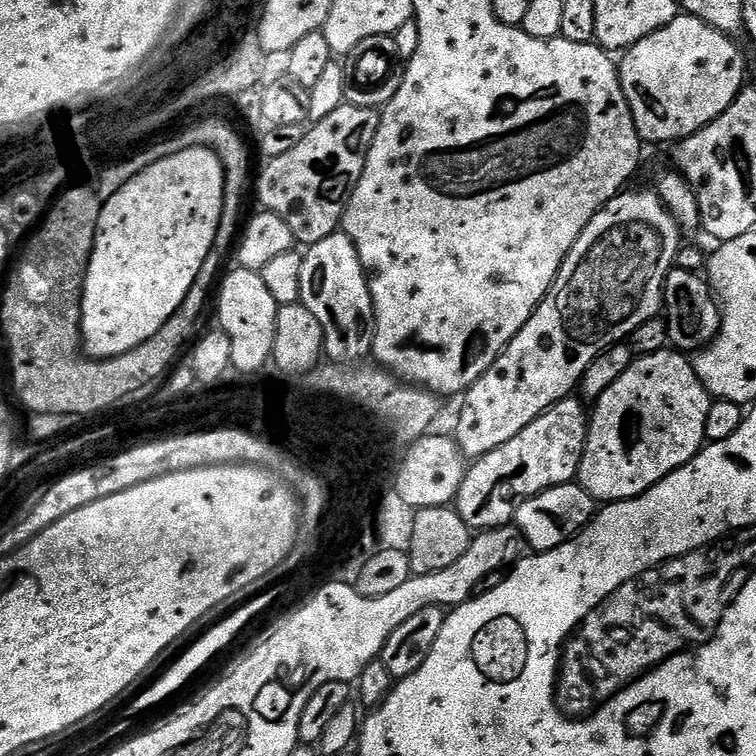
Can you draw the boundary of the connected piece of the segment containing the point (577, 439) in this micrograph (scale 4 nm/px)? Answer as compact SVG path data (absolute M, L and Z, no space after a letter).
M580 398L560 400L545 412L530 426L526 426L510 442L490 450L485 456L479 457L467 469L461 488L454 501L456 513L467 522L473 530L487 530L511 525L516 518L516 505L529 496L536 496L548 488L559 484L570 484L577 479L580 470L580 460L584 456L584 444L588 440L588 425L590 412L585 401Z

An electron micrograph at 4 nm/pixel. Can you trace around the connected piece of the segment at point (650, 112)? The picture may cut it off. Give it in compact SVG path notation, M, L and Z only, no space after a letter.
M678 14L666 26L654 30L654 34L646 34L646 38L627 48L618 60L620 85L626 94L626 102L630 106L630 114L634 118L634 126L641 141L671 145L673 142L685 140L731 106L746 84L744 56L736 43L733 37L712 28L697 16Z

